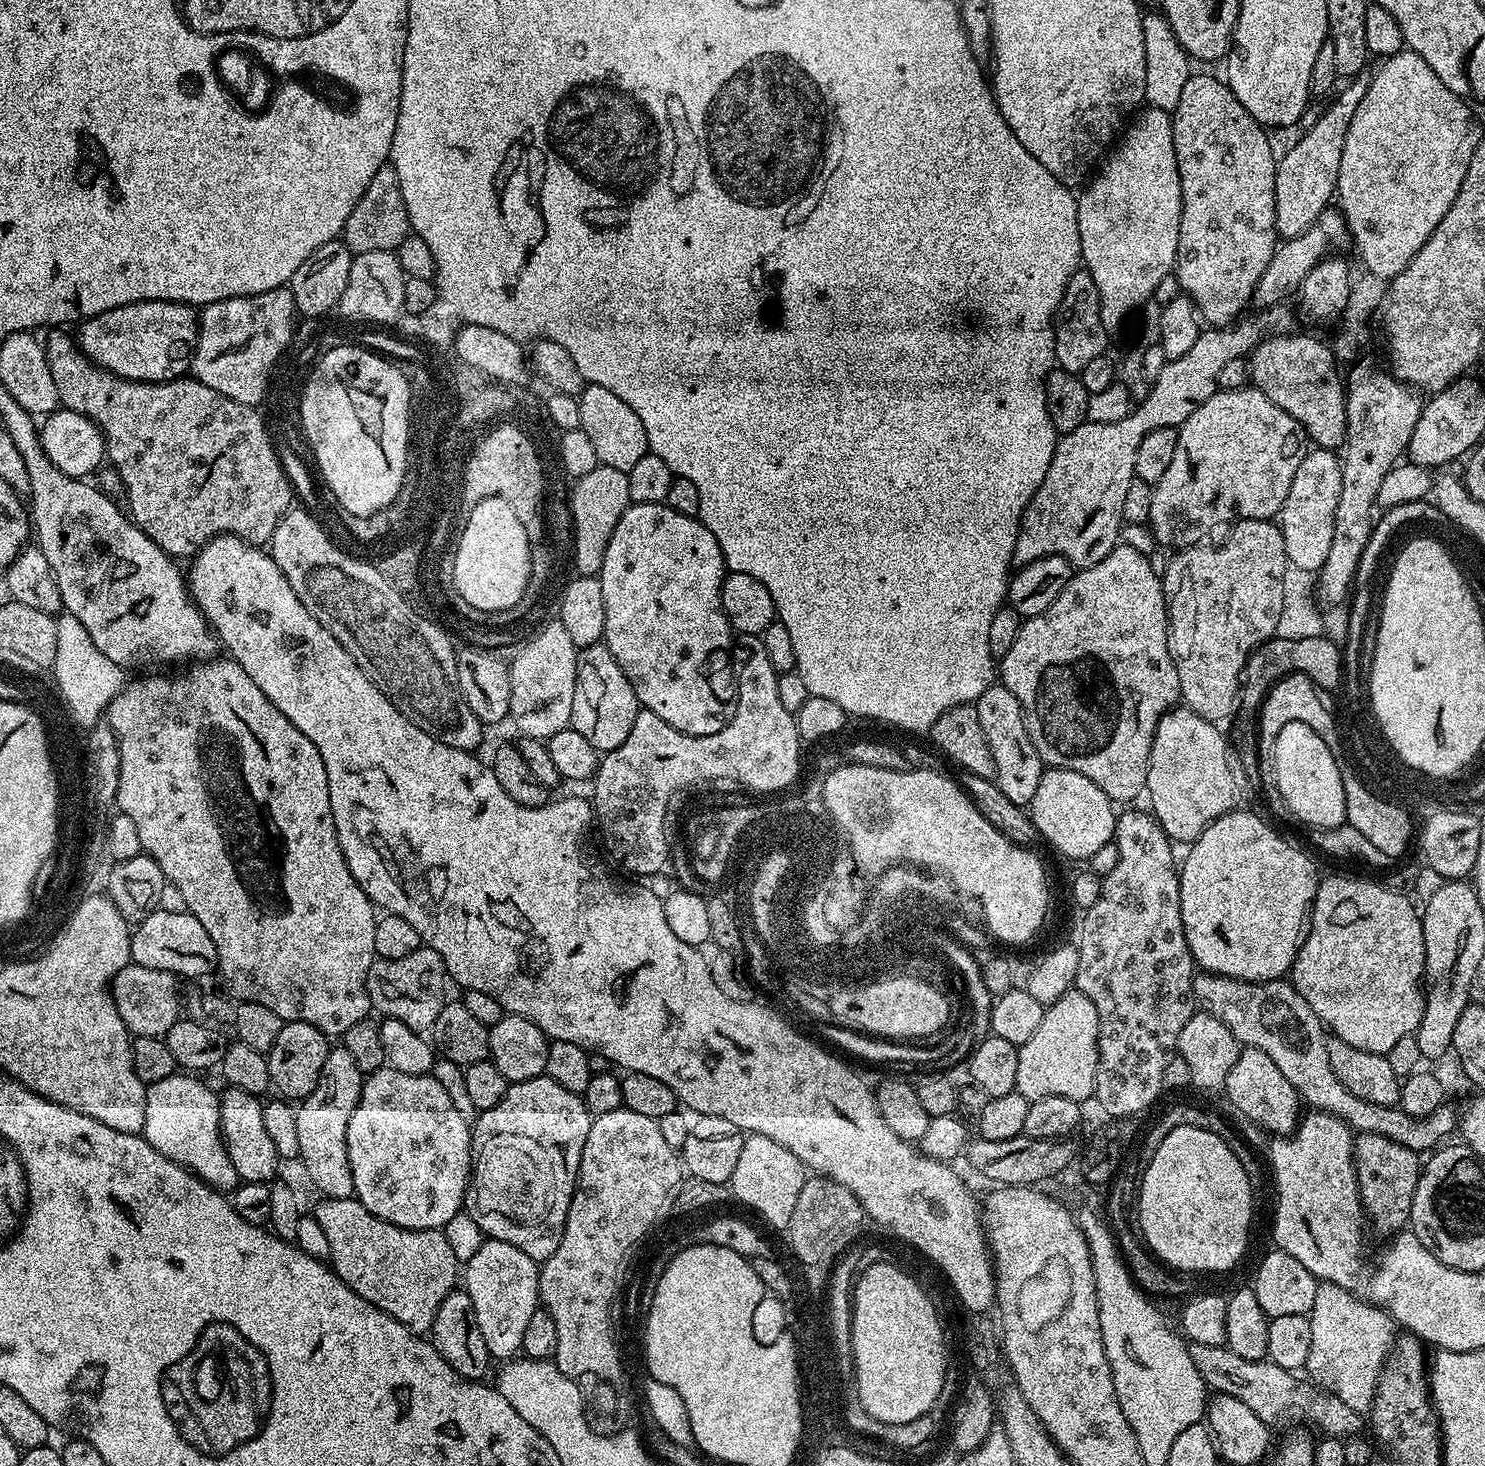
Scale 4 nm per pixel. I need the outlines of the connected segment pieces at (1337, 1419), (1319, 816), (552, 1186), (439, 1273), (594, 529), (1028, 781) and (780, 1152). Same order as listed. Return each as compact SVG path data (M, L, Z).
M1188 1344L1188 1353L1202 1378L1205 1389L1213 1393L1238 1398L1249 1410L1254 1410L1258 1418L1269 1426L1275 1426L1286 1421L1294 1421L1298 1424L1306 1422L1313 1424L1325 1437L1347 1438L1352 1436L1360 1428L1361 1413L1350 1410L1342 1398L1338 1398L1333 1392L1329 1392L1315 1383L1303 1384L1297 1373L1282 1370L1282 1366L1274 1366L1272 1361L1247 1360L1238 1358L1234 1350L1230 1350L1224 1344L1218 1346L1202 1346L1201 1344Z
M1291 720L1279 731L1274 742L1274 778L1284 805L1304 826L1336 828L1345 823L1346 790L1342 790L1342 774L1335 761L1333 745L1322 742L1306 722Z
M547 1074L536 1076L532 1080L518 1080L509 1083L506 1094L498 1106L479 1113L471 1125L472 1130L472 1175L468 1177L468 1192L464 1196L463 1211L468 1217L480 1227L481 1233L489 1240L498 1242L510 1242L510 1246L518 1246L522 1254L530 1254L530 1258L537 1262L543 1262L558 1250L558 1242L564 1237L566 1218L570 1210L572 1196L576 1193L576 1182L580 1175L580 1159L582 1158L582 1146L586 1146L586 1134L590 1134L590 1126L593 1122L593 1115L584 1104L583 1095L566 1090L558 1086Z
M355 1198L321 1199L319 1203L314 1209L314 1215L326 1239L330 1241L332 1271L338 1274L338 1278L342 1278L342 1282L346 1282L346 1286L350 1286L350 1290L354 1290L354 1294L366 1298L366 1302L390 1314L411 1332L427 1333L434 1322L434 1314L438 1314L438 1306L442 1306L442 1298L446 1298L446 1294L458 1284L458 1261L454 1250L450 1250L450 1242L446 1242L444 1231L439 1228L399 1228L370 1214L370 1210L366 1210L366 1206L362 1206L362 1202Z
M597 464L590 474L586 474L576 482L572 500L575 503L574 522L572 528L573 548L571 563L581 576L599 577L602 558L606 558L606 546L610 542L610 534L614 534L614 526L618 526L618 518L622 518L630 503L630 486L628 473L614 470L614 466Z
M994 682L974 703L978 710L978 722L982 722L982 734L986 734L986 746L990 746L990 755L994 758L995 784L1010 802L1031 805L1034 790L1038 790L1046 765L1040 759L1038 750L1034 750L1034 742L1030 742L1018 698L1010 694L1005 684Z
M748 1134L744 1138L742 1155L734 1166L730 1192L746 1207L753 1208L762 1219L767 1220L770 1227L784 1230L787 1229L791 1218L780 1216L780 1212L786 1214L786 1210L790 1208L790 1200L798 1200L805 1179L804 1165L790 1150L786 1150L786 1146L778 1146L774 1138Z

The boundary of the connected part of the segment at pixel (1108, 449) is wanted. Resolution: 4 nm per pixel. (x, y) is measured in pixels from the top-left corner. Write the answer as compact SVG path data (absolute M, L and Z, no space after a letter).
M1287 303L1273 304L1252 314L1256 316L1245 315L1235 326L1205 327L1188 353L1165 362L1162 374L1151 385L1149 396L1133 407L1122 422L1086 422L1063 433L1057 439L1054 458L1050 458L1050 470L1046 470L1042 486L1030 498L1020 519L1018 542L1014 542L1012 555L1013 569L1025 568L1047 556L1060 556L1076 570L1102 562L1121 539L1122 505L1130 482L1136 479L1134 461L1142 438L1150 430L1179 429L1206 398L1218 391L1226 362L1247 357L1270 336L1289 335L1295 329L1292 327L1297 317L1294 312L1292 317L1288 307Z

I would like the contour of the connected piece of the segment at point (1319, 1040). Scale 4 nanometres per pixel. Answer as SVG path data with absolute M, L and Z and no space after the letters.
M1196 974L1192 978L1192 989L1199 1011L1208 1012L1214 1018L1218 1018L1218 1022L1222 1022L1222 1026L1226 1026L1226 1030L1230 1030L1230 1034L1234 1034L1234 1038L1241 1046L1262 1050L1262 1054L1267 1054L1274 1061L1274 1066L1278 1066L1278 1070L1282 1070L1282 1074L1286 1074L1286 1082L1290 1082L1290 1086L1294 1086L1301 1101L1309 1109L1330 1112L1333 1116L1339 1116L1352 1129L1353 1133L1369 1132L1382 1135L1384 1138L1408 1147L1417 1154L1428 1154L1441 1142L1447 1141L1449 1139L1447 1136L1451 1132L1453 1135L1457 1131L1458 1112L1457 1109L1451 1108L1451 1103L1441 1104L1440 1108L1434 1110L1434 1114L1429 1116L1408 1116L1398 1106L1379 1108L1376 1104L1371 1104L1350 1094L1350 1090L1346 1090L1346 1086L1342 1086L1342 1082L1338 1082L1338 1074L1334 1074L1334 1069L1330 1067L1330 1053L1326 1051L1326 1042L1329 1037L1326 1035L1324 1025L1320 1023L1314 1010L1310 1010L1306 998L1302 998L1302 994L1298 994L1296 987L1287 979L1265 980L1259 984L1246 980L1235 980L1229 976Z

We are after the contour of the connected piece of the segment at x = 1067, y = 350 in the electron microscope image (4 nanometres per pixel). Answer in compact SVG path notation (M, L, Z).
M1077 270L1066 282L1066 290L1062 294L1062 302L1054 317L1056 330L1056 364L1062 370L1079 374L1086 370L1086 365L1094 358L1105 355L1108 349L1108 336L1110 329L1104 325L1098 286L1094 286L1094 278L1086 270Z

